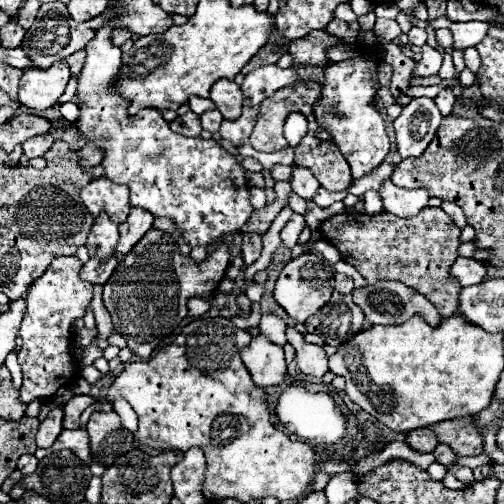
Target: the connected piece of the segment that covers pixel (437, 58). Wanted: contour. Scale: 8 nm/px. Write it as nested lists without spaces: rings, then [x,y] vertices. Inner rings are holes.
[[[424,44],[420,56],[422,58],[420,58],[420,62],[416,62],[416,68],[414,68],[412,76],[432,76],[432,74],[436,74],[440,70],[442,54],[436,48]]]

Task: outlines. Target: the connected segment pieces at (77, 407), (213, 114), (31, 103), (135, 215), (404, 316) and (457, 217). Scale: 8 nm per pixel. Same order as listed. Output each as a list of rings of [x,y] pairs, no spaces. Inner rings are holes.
[[[80,394],[80,396],[72,396],[66,404],[64,404],[64,428],[80,428],[80,414],[94,402],[92,396],[88,394]]]
[[[214,108],[214,110],[208,110],[200,116],[200,122],[202,122],[202,128],[208,130],[208,132],[216,132],[220,128],[220,122],[222,122],[222,114]]]
[[[66,62],[52,64],[48,70],[30,68],[20,80],[18,100],[32,110],[48,110],[62,96],[70,80],[70,68]]]
[[[130,208],[128,220],[120,226],[120,240],[116,250],[122,254],[128,254],[128,250],[132,250],[132,246],[148,232],[148,228],[152,228],[152,214],[144,208]]]
[[[380,280],[376,284],[366,284],[362,288],[354,288],[352,298],[354,298],[354,304],[358,304],[362,308],[364,316],[370,324],[402,324],[414,314],[422,314],[430,326],[440,324],[440,314],[428,302],[428,298],[420,296],[420,292],[408,288],[406,284],[400,284],[394,280]]]
[[[442,202],[442,206],[440,206],[452,220],[454,220],[454,224],[458,224],[460,228],[464,228],[468,222],[466,222],[466,216],[464,216],[464,212],[462,212],[462,208],[458,206],[458,204],[452,204],[452,202]]]

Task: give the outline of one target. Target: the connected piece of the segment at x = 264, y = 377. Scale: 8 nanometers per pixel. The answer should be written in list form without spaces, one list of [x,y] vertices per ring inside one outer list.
[[[258,334],[240,352],[240,356],[256,386],[268,388],[268,386],[278,386],[284,382],[286,358],[284,358],[282,346],[276,346]]]

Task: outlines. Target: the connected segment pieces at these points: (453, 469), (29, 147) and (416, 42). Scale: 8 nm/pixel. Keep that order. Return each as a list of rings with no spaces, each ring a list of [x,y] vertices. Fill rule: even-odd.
[[[452,464],[452,466],[448,468],[448,472],[450,472],[450,474],[454,474],[458,480],[462,480],[464,484],[472,484],[472,482],[474,482],[472,470],[470,470],[470,468],[466,468],[466,466],[460,466],[460,464]]]
[[[52,134],[30,138],[30,140],[26,140],[26,142],[24,142],[24,154],[26,154],[28,158],[34,158],[34,156],[44,156],[44,154],[50,150],[52,142],[54,142]]]
[[[412,26],[412,30],[408,32],[408,44],[410,46],[422,46],[426,42],[426,30]]]

